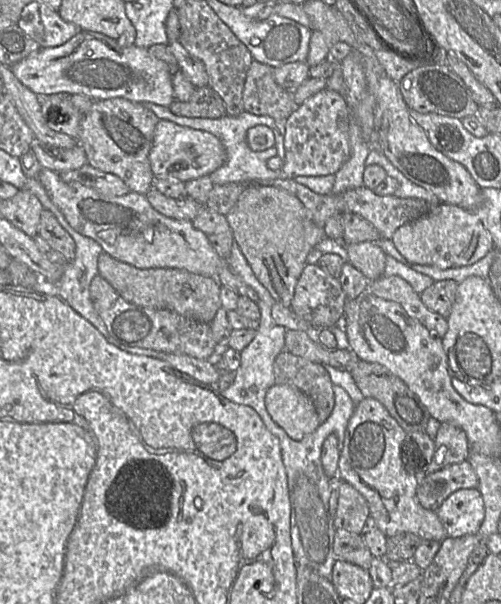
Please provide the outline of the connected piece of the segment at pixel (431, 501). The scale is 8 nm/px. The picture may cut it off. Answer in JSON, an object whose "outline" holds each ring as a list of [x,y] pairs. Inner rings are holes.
{"outline":[[[468,460],[446,466],[432,473],[421,474],[416,490],[418,502],[436,511],[454,491],[478,487],[477,474]]]}

